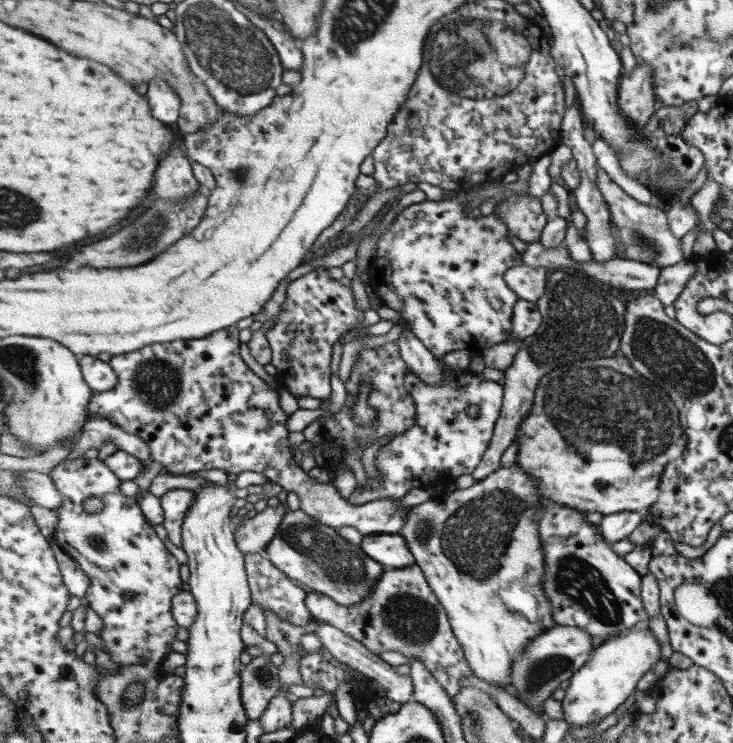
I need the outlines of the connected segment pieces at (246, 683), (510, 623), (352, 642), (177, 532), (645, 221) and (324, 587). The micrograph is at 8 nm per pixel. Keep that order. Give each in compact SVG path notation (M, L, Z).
M265 654L253 657L253 660L242 669L242 700L249 718L259 720L265 714L271 700L281 690L279 670L280 665L276 666L269 660L269 655Z
M514 462L509 467L501 467L499 470L493 472L487 478L477 481L472 487L465 490L455 490L452 493L444 492L441 490L427 502L419 506L415 506L409 514L407 524L403 526L403 530L399 534L403 535L415 555L415 562L421 567L423 574L426 574L427 581L430 582L430 587L438 595L447 614L451 620L452 630L455 637L461 646L464 648L466 659L473 668L475 674L483 680L487 680L491 686L499 686L499 688L507 688L517 697L517 689L511 681L511 668L517 656L523 654L523 650L533 643L537 638L541 637L544 633L549 633L553 626L557 626L557 621L553 617L553 605L551 599L545 593L543 587L543 580L547 574L547 561L545 561L545 549L541 543L541 533L539 533L539 524L541 524L541 516L543 516L543 506L547 499L540 494L540 486L538 486L537 477L527 473L519 463Z
M325 622L317 627L314 634L317 635L325 650L331 651L339 661L347 663L355 671L359 671L375 679L376 682L379 682L379 684L389 692L389 698L391 700L400 703L401 706L414 700L413 694L415 694L415 685L413 685L413 677L410 674L402 675L399 673L398 667L387 664L377 653L371 652L371 650L359 640L352 638L343 630L340 630L340 628L335 628L331 623Z
M173 488L168 490L162 497L162 508L165 510L165 522L163 524L167 537L177 546L181 547L183 542L182 528L185 513L194 502L196 493L191 490Z
M597 162L597 185L601 193L606 198L610 206L610 213L613 216L615 226L619 228L619 238L625 246L625 259L641 260L656 267L673 266L679 262L685 261L685 252L683 252L683 240L673 234L671 225L669 225L668 213L661 210L661 207L647 205L637 200L629 194L622 186L601 168Z
M301 508L287 512L264 554L289 578L307 585L317 593L330 596L347 608L361 604L375 590L387 568L367 554L361 544L347 542L338 529L323 524Z

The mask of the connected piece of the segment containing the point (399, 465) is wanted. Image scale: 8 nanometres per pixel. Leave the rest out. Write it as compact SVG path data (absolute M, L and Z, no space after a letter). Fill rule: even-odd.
M443 358L439 362L443 366L444 376L446 377L444 384L440 384L440 386L430 386L430 384L421 380L419 376L416 376L410 368L407 370L404 387L414 399L418 409L415 425L403 435L390 439L389 443L379 448L374 464L381 474L381 479L373 479L369 476L366 486L356 489L348 499L354 506L362 506L381 498L401 499L405 494L411 492L413 488L430 489L435 484L442 489L448 483L454 483L459 476L472 475L475 472L475 468L482 462L483 454L487 452L490 441L494 438L494 431L499 418L502 418L504 386L493 382L493 380L485 380L482 373L475 377L469 372L450 370L443 363ZM473 405L479 406L478 416L475 418L469 416L469 412L467 412L469 406Z

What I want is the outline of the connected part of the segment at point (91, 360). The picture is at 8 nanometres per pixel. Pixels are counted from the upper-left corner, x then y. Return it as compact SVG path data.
M89 354L80 357L80 366L84 380L94 392L112 390L118 384L118 377L110 362L103 362L95 355Z

